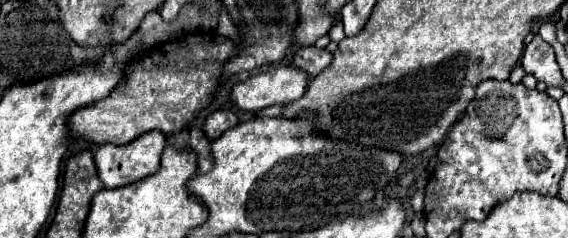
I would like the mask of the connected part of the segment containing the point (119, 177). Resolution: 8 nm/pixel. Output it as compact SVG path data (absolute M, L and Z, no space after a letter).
M158 130L146 132L126 146L102 144L94 154L94 164L96 164L96 170L98 170L98 178L104 182L106 188L118 188L118 186L126 186L126 184L132 184L136 180L142 180L148 174L158 170L164 146L166 146L166 136Z

